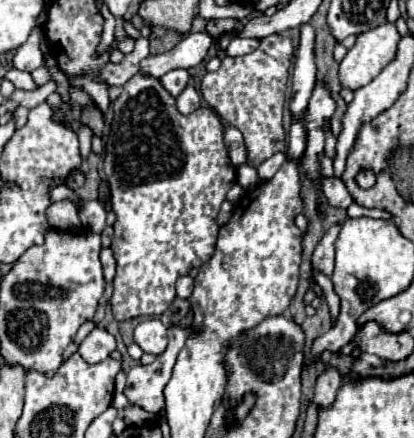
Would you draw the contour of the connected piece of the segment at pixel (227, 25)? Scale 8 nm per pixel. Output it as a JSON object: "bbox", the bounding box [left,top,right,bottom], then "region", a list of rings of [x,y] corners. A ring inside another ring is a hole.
{"bbox":[206,20,236,38],"region":[[[208,20],[206,22],[206,30],[214,36],[214,38],[218,38],[220,34],[224,34],[224,32],[230,32],[230,30],[234,30],[236,28],[236,20]]]}

